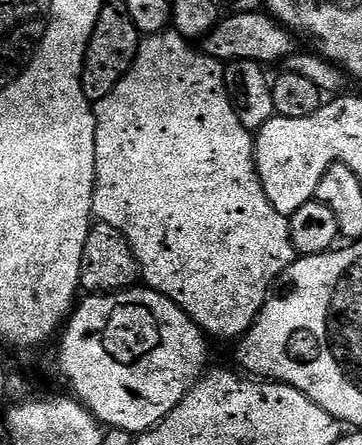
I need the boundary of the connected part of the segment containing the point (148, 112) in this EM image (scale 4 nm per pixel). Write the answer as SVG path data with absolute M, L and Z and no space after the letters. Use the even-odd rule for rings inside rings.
M175 31L149 33L140 42L140 50L136 52L134 63L128 74L106 95L106 99L95 102L96 142L96 186L92 196L92 215L101 225L109 225L118 231L130 243L132 254L136 257L139 276L143 284L154 289L172 302L193 321L198 328L204 330L209 338L233 337L239 339L248 332L248 328L256 321L264 302L268 300L274 286L298 254L290 239L288 218L283 217L266 199L266 191L259 181L256 170L256 147L253 134L242 123L238 123L238 115L234 115L234 107L228 98L224 86L224 65L207 57L199 48L188 49L189 38Z

